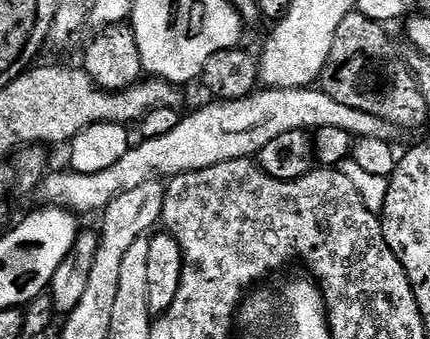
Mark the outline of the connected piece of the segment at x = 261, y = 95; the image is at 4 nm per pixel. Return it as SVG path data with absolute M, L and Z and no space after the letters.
M294 87L293 89L259 89L254 95L238 99L237 101L211 101L208 107L203 107L200 111L195 111L192 115L184 114L180 123L175 129L165 133L164 136L156 139L143 139L136 142L130 151L117 161L117 165L105 169L105 173L93 173L92 175L77 175L66 173L67 175L48 174L41 184L43 191L44 204L66 208L72 213L79 211L102 212L110 205L114 198L123 192L137 189L138 186L150 184L156 177L154 175L167 175L174 177L183 175L186 171L196 171L197 169L209 169L213 165L221 165L225 161L234 159L251 159L258 156L269 141L277 141L281 133L293 133L294 131L306 131L315 133L322 127L329 129L341 129L359 141L387 141L393 135L393 128L385 121L373 117L369 113L361 113L361 109L349 109L349 105L341 105L341 101L333 101L322 89L312 89L311 87Z

